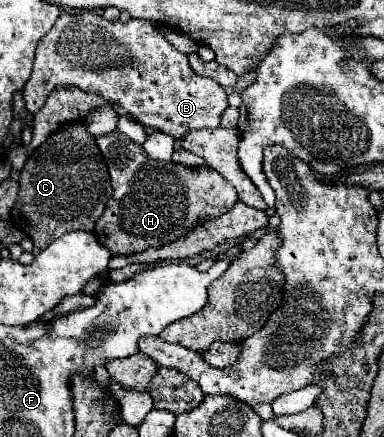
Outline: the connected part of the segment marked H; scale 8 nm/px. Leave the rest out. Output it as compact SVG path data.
M117 130L113 134L97 138L97 144L111 174L113 196L95 224L95 236L101 244L105 244L105 248L109 248L113 256L135 256L139 252L145 252L147 248L161 248L165 244L171 244L173 240L183 238L189 230L205 224L207 220L215 220L223 212L229 212L237 202L235 188L209 166L187 168L185 164L177 162L157 162L145 154L141 144L135 144Z

